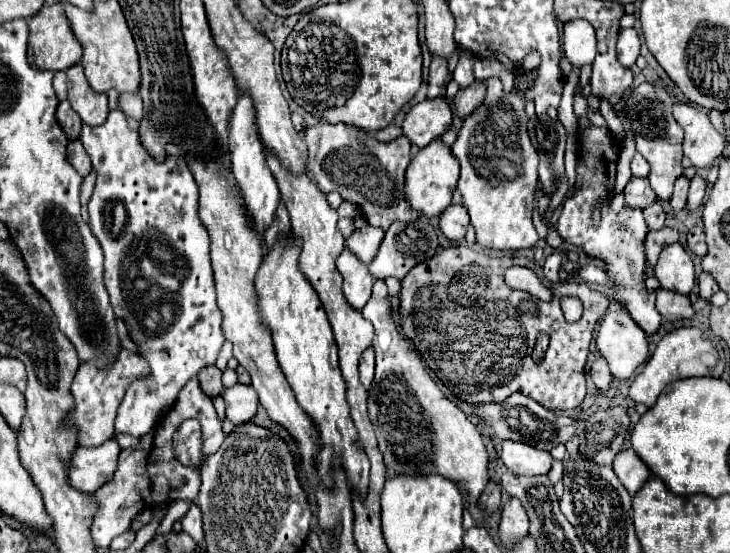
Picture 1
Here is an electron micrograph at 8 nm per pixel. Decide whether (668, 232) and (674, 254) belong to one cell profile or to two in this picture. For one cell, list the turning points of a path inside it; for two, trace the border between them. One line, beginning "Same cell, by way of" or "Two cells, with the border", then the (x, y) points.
Two cells, with the border (655, 267), (662, 249), (678, 242)

